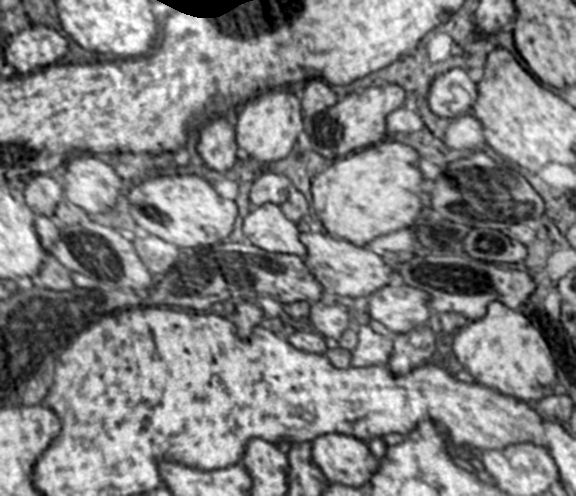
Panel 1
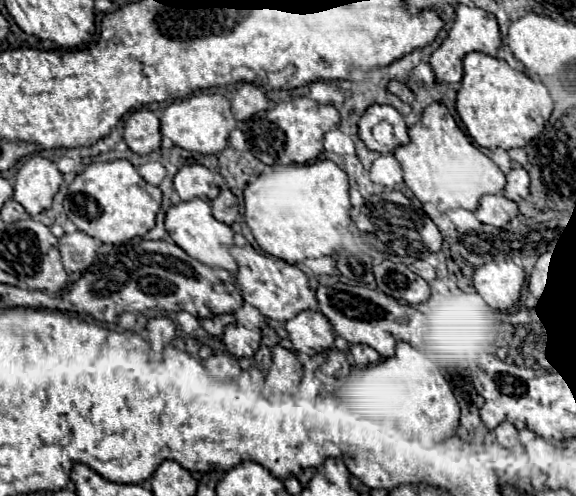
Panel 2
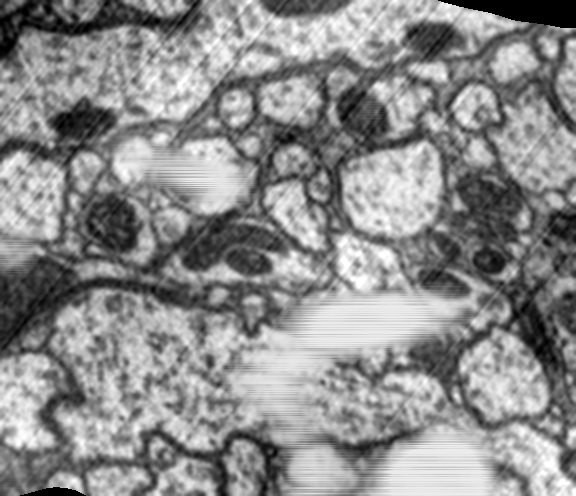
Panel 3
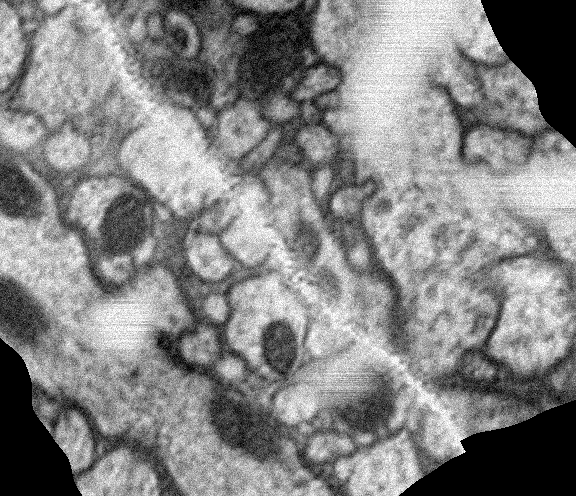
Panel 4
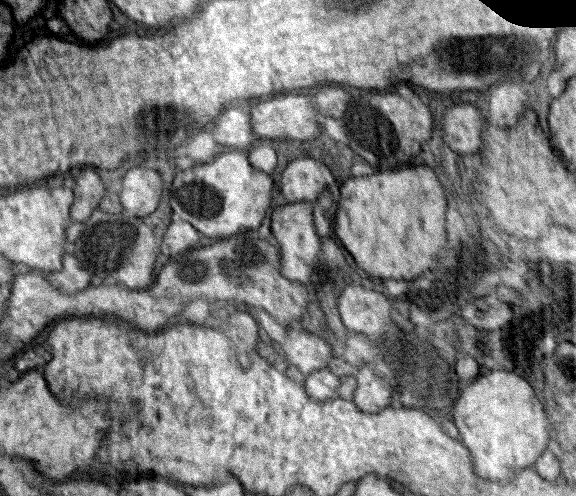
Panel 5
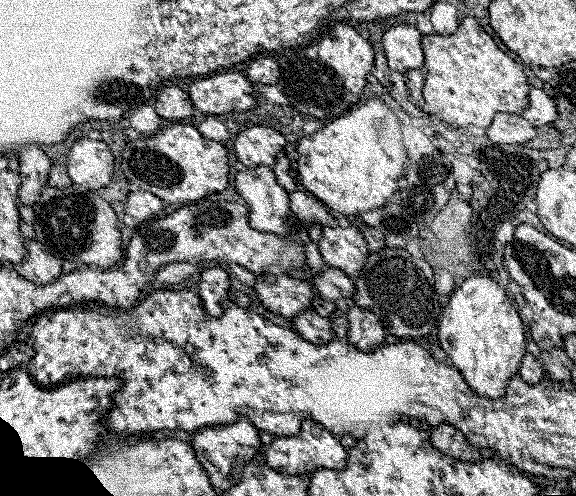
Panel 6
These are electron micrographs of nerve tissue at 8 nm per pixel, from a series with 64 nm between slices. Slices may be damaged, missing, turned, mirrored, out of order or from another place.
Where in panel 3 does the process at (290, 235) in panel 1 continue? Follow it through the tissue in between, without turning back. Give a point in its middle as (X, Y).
(305, 222)

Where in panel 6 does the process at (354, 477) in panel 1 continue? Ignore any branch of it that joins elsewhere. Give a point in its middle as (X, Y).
(316, 448)

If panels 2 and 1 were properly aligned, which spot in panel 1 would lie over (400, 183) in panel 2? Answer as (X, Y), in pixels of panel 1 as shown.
(479, 147)

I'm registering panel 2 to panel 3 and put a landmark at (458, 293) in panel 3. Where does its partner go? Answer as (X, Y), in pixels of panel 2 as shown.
(363, 313)

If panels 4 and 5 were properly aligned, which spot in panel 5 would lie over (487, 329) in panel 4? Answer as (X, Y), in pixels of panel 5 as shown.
(52, 382)

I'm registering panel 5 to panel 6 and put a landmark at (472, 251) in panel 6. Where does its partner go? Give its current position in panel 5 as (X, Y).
(506, 350)

